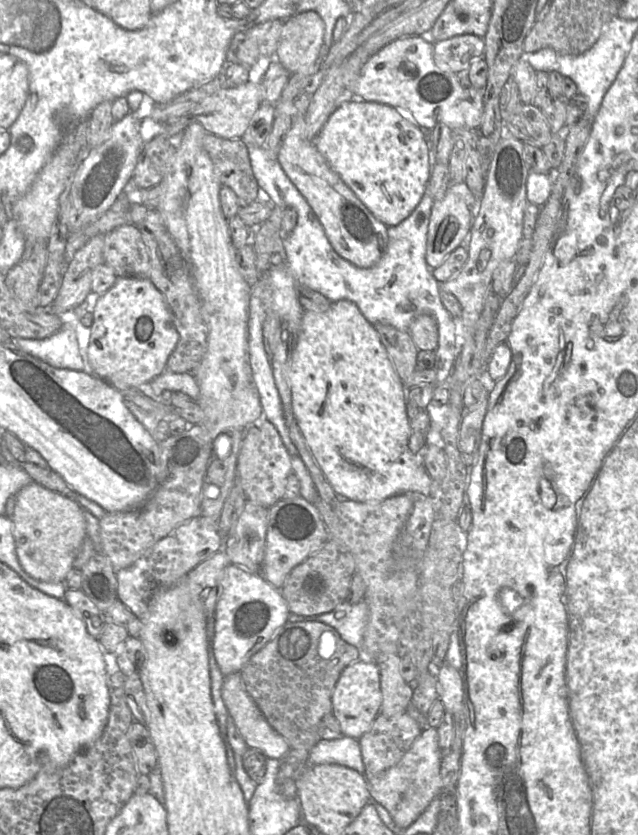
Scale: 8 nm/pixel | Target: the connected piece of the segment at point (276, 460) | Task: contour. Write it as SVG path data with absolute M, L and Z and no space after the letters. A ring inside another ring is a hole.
M264 418L250 425L242 439L236 464L236 476L239 478L246 501L270 508L281 499L290 473L293 473L291 455L274 425Z

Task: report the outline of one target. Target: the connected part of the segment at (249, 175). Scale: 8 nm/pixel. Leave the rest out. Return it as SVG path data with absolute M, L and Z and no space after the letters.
M206 133L202 143L221 186L227 186L235 192L240 207L255 201L259 186L251 168L248 147L244 140L226 139Z

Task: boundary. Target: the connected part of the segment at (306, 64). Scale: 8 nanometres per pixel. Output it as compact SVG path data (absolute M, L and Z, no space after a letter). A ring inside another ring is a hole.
M305 11L294 14L284 20L281 36L276 48L278 62L290 73L301 72L314 75L315 62L323 44L324 22L315 11Z

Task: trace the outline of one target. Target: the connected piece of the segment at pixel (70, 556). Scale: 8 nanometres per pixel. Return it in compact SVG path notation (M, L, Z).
M36 482L15 495L12 515L13 536L18 561L32 578L48 583L64 582L86 535L83 509L73 500L50 491Z

